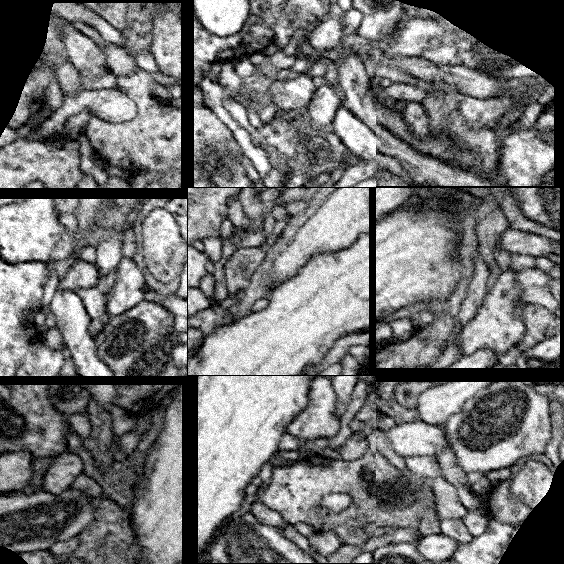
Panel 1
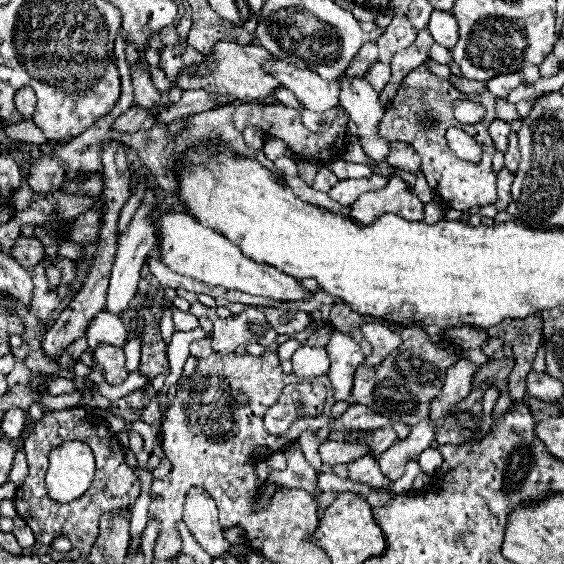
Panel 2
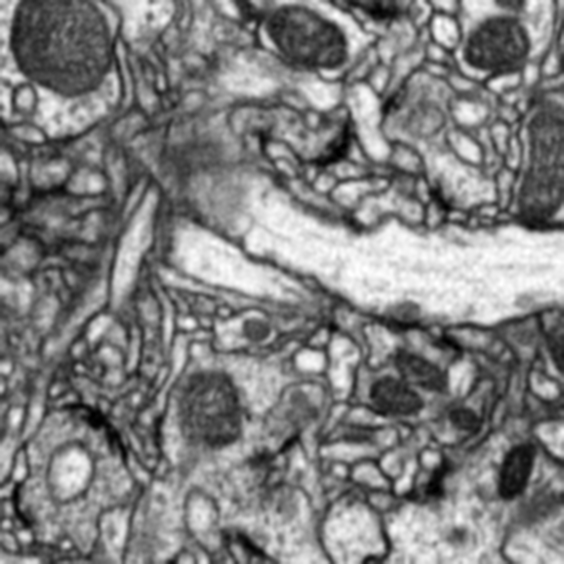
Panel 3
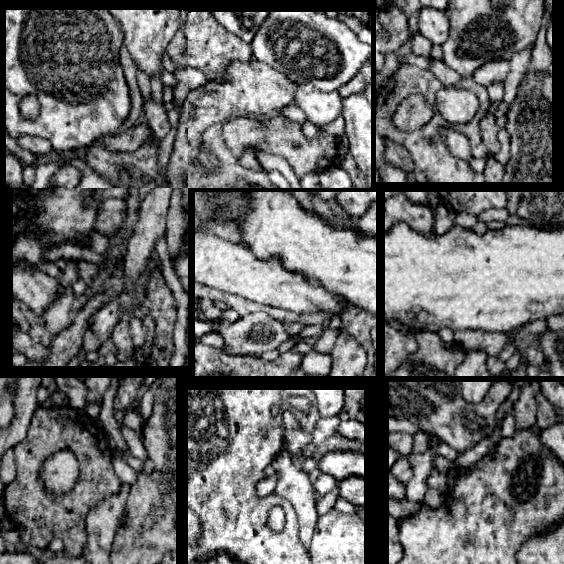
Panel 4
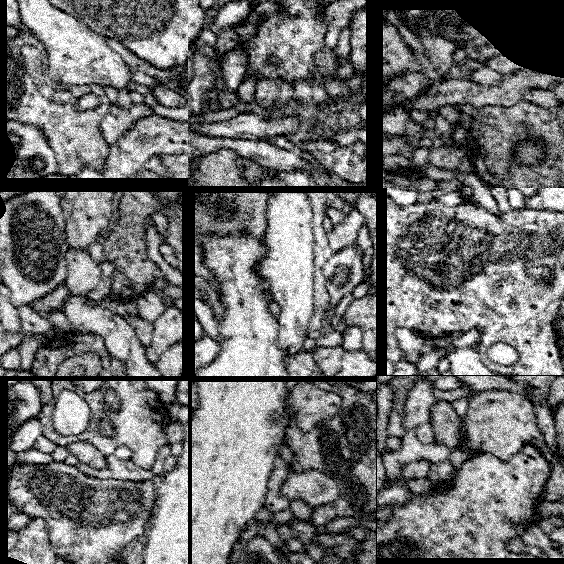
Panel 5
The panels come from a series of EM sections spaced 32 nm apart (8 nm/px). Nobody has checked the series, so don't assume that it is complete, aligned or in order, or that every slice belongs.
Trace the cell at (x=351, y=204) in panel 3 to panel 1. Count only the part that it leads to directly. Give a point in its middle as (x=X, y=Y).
(x=343, y=381)

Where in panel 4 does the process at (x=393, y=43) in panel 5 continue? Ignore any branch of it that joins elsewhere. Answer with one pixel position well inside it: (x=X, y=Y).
(x=37, y=291)

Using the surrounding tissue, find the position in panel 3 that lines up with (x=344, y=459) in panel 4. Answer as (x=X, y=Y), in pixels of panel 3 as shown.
(x=356, y=446)

